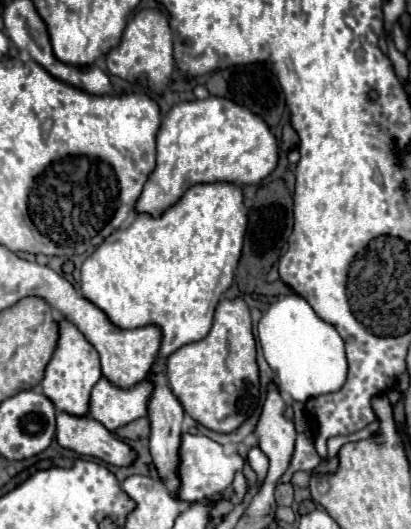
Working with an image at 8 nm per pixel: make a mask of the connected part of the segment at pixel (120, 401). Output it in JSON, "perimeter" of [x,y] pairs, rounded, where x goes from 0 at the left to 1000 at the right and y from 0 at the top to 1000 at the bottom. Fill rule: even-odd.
{"perimeter":[[[243,715],[243,722],[224,737],[219,786],[248,798],[268,817],[277,817],[292,805],[355,786],[370,737],[375,730],[360,715],[307,737],[277,730],[258,715]]]}

